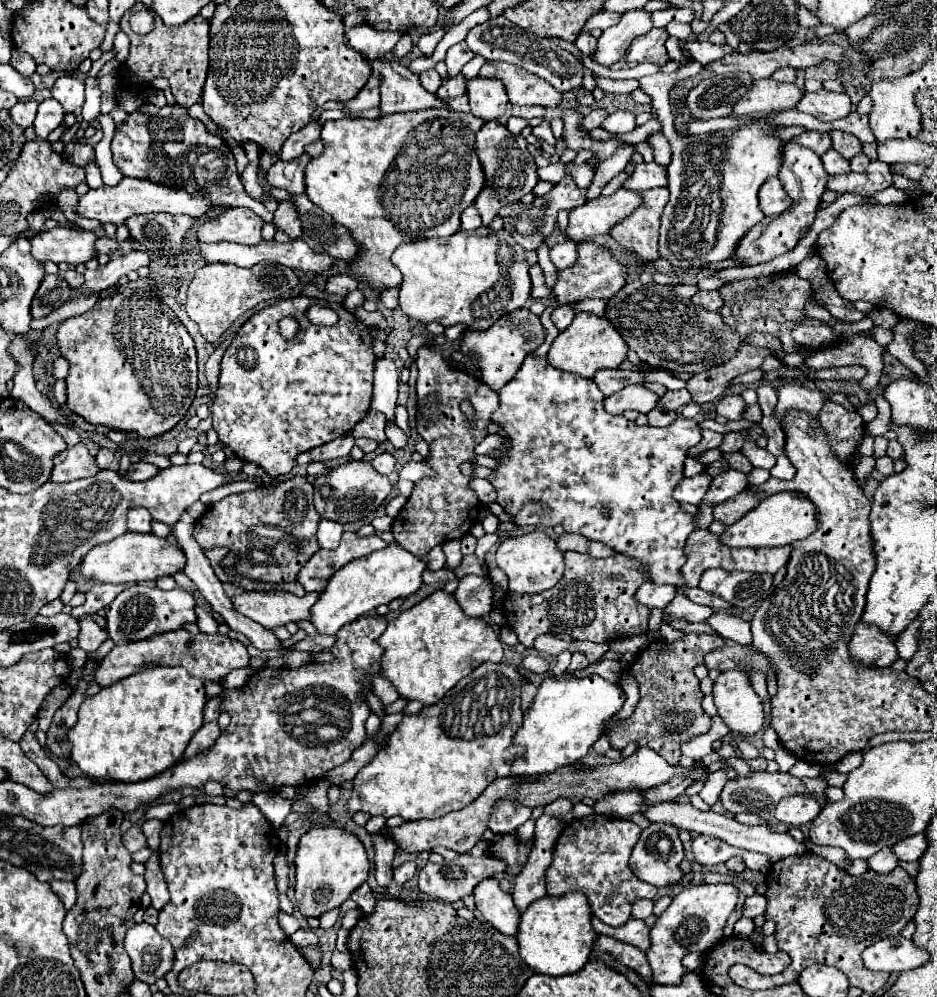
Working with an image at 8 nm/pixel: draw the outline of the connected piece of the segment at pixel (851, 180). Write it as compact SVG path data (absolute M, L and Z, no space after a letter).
M880 160L870 162L862 174L842 174L830 176L826 188L842 196L844 192L856 192L864 198L872 198L876 192L892 186L892 174Z

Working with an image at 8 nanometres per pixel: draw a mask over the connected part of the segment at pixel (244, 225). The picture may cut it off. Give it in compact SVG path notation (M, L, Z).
M230 208L220 218L206 222L198 230L198 240L200 242L236 242L236 244L252 244L254 246L254 244L262 242L262 234L260 234L262 226L264 226L264 220L258 214L254 214L252 210L248 210L248 208Z

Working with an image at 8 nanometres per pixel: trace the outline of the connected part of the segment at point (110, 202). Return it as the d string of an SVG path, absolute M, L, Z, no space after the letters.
M124 178L118 186L102 186L98 190L88 190L86 196L78 202L78 214L84 218L98 220L100 224L124 224L130 216L150 214L150 212L168 212L168 214L186 214L192 218L208 216L214 210L212 200L206 196L190 196L184 188L174 188L166 184L158 184L152 180Z

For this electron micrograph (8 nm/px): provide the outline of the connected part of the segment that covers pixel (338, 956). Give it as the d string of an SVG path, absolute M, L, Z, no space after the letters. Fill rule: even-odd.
M334 952L332 954L332 966L338 970L338 972L344 972L348 968L352 968L352 960L350 960L350 954L348 952Z

